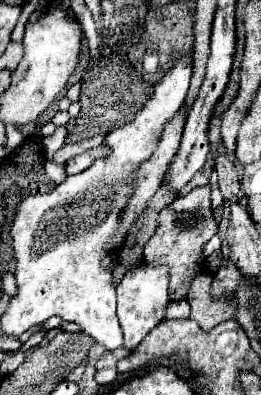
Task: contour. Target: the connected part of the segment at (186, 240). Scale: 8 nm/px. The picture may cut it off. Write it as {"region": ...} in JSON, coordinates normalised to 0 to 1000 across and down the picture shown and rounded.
{"region":[[[805,468],[751,473],[705,499],[674,499],[605,549],[605,585],[552,620],[552,661],[575,671],[636,671],[651,691],[651,757],[690,762],[713,752],[720,727],[759,686],[782,681],[774,620],[835,585],[805,524]]]}

